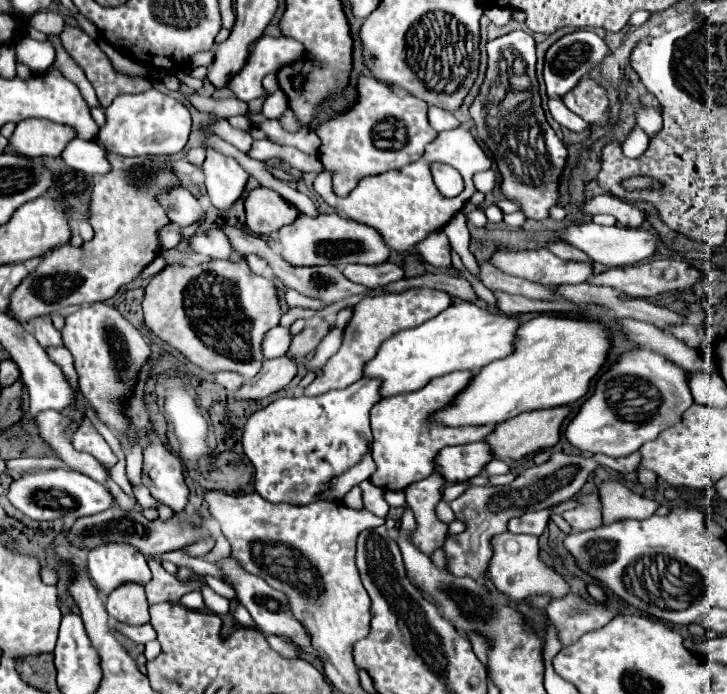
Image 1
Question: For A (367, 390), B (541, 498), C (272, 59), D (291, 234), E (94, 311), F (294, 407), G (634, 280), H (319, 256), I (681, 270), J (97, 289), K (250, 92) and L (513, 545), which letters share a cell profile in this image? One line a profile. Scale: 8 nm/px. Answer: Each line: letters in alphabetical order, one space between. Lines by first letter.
A F
B
C K
D H
E
G I
J
L

